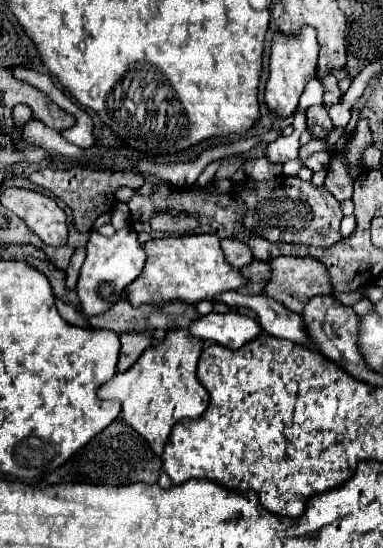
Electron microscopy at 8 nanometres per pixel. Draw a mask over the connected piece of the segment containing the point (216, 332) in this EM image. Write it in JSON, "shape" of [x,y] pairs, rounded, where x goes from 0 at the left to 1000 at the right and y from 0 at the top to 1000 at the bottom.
{"shape":[[[546,571],[493,593],[493,611],[520,622],[561,622],[624,637],[681,608],[681,593],[624,571]]]}

